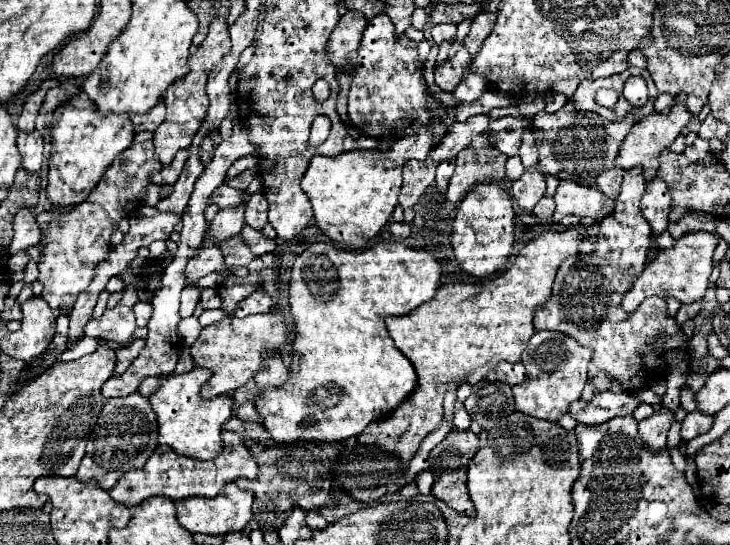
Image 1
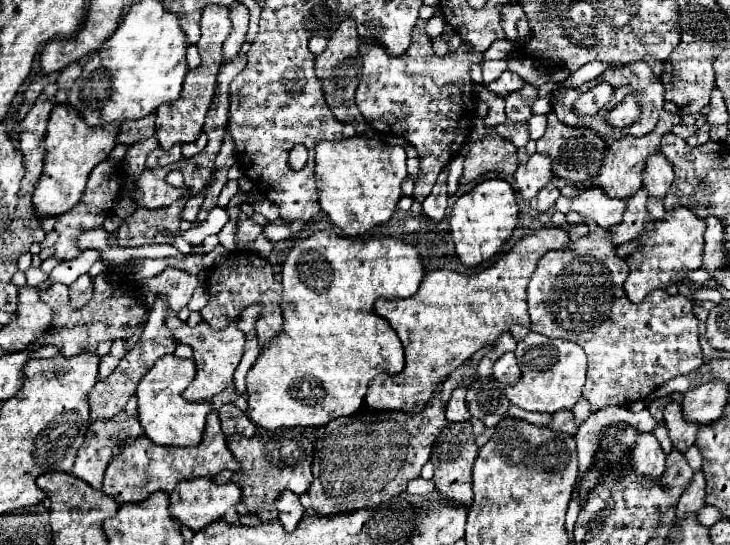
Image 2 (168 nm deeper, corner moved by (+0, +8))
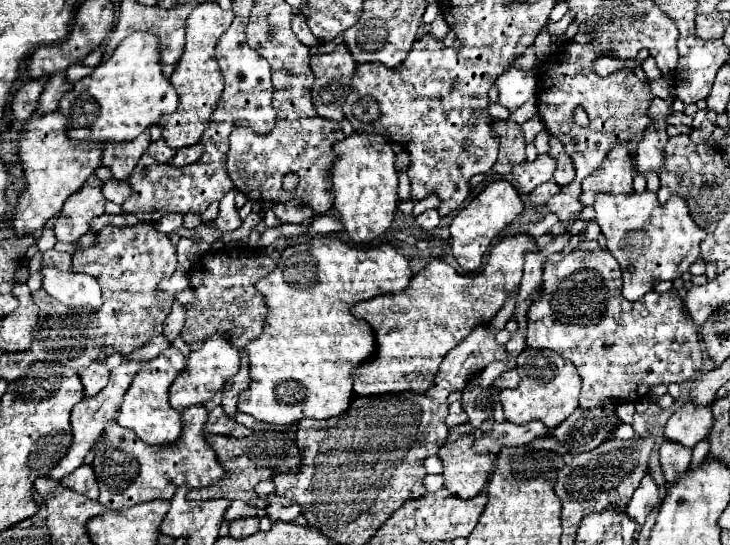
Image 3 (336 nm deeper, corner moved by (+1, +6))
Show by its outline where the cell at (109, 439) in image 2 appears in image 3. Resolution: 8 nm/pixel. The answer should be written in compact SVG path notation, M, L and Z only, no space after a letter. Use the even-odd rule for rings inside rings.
M82 465L74 473L66 475L66 479L62 479L62 485L88 495L90 499L98 499L98 481L94 479L94 467L90 465Z

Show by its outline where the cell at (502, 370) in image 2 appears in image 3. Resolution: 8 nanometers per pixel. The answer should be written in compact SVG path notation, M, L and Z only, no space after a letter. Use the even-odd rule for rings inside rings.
M510 369L510 371L502 373L502 375L494 381L494 385L496 385L498 389L514 389L514 387L518 387L518 383L520 383L520 377L518 377L516 369Z

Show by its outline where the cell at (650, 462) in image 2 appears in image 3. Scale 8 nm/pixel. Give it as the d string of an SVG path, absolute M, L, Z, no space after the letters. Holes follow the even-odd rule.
M648 471L648 473L644 475L642 483L638 485L638 489L634 491L634 495L632 495L628 507L626 507L626 509L628 509L628 515L638 521L638 529L642 527L646 515L654 509L654 505L658 503L658 499L660 499L660 495L658 495L658 485L654 483L652 473Z

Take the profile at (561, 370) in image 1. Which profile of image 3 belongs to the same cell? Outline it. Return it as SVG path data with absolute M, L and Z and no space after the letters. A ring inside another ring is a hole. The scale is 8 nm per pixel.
M526 347L516 359L516 371L520 375L520 385L516 389L504 389L500 393L500 403L504 407L504 415L512 423L528 423L532 419L540 419L546 427L554 429L568 419L578 407L580 395L580 379L574 363L562 359L556 351L534 351Z

